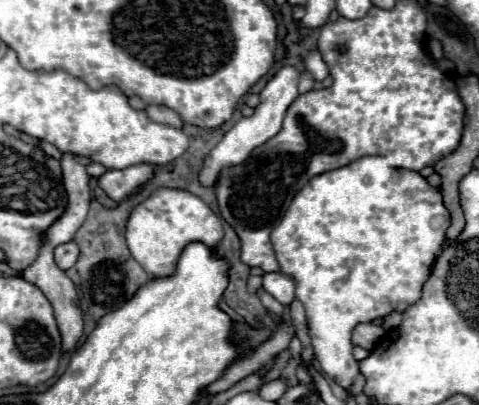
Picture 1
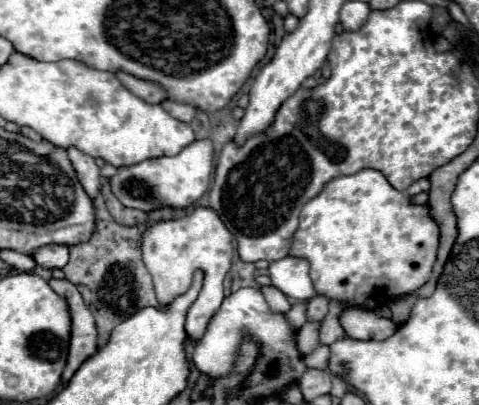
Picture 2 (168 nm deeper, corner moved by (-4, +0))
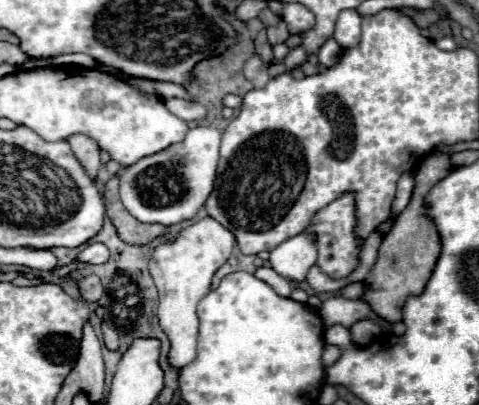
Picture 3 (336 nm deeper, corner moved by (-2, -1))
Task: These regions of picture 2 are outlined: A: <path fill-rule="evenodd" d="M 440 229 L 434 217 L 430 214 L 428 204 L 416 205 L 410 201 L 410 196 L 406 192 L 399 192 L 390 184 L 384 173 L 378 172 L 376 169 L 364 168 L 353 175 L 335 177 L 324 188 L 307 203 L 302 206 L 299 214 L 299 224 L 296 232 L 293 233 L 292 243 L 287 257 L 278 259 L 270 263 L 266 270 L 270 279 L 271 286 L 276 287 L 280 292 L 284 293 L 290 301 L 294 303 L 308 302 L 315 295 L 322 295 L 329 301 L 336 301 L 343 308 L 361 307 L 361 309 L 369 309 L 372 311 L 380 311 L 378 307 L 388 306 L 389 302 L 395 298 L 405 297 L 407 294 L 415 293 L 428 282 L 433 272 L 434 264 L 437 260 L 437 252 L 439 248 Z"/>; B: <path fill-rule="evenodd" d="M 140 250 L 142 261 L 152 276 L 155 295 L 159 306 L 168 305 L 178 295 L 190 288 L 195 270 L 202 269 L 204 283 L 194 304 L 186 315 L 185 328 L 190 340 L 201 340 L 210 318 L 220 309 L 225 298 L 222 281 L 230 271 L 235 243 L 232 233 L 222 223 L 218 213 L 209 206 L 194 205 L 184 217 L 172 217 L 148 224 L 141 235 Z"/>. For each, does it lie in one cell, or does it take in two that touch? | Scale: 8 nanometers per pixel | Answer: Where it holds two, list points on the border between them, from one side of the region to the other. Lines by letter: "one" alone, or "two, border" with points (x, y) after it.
A: two, border (288, 256), (303, 258), (308, 263), (308, 275), (311, 285), (317, 294)
B: one

